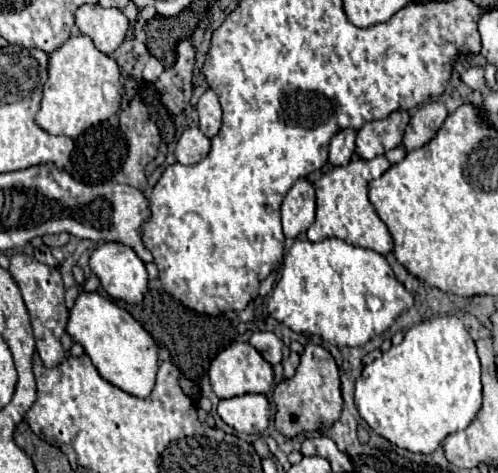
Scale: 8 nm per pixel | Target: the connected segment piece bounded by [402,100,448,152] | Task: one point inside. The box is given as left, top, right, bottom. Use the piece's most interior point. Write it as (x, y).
(424, 123)

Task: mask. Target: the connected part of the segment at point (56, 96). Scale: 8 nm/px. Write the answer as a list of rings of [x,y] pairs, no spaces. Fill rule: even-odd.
[[[88,36],[68,38],[62,48],[50,54],[48,82],[36,122],[50,134],[78,138],[86,128],[108,120],[118,112],[122,100],[122,70],[110,56],[102,54]]]

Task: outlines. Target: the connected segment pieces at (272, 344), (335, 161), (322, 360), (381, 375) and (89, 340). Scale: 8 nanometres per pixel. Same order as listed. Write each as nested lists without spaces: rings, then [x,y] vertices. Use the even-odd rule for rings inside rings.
[[[254,332],[250,344],[274,366],[282,360],[282,340],[274,332]]]
[[[340,130],[332,142],[330,142],[330,154],[328,154],[328,162],[332,166],[346,166],[354,154],[354,144],[356,140],[356,132],[354,130]]]
[[[308,344],[300,356],[300,364],[292,378],[282,380],[274,392],[272,400],[276,404],[276,430],[284,436],[298,436],[304,432],[314,432],[330,428],[342,412],[342,394],[340,394],[340,376],[338,366],[328,350],[318,344]]]
[[[438,316],[414,324],[398,346],[392,346],[372,364],[364,366],[362,378],[356,380],[356,408],[358,406],[360,416],[376,434],[410,452],[432,454],[448,434],[464,430],[482,406],[480,360],[464,324],[456,316]]]
[[[82,290],[68,314],[66,332],[84,348],[104,380],[138,398],[146,398],[152,392],[158,370],[158,346],[152,336],[112,300],[98,292]]]

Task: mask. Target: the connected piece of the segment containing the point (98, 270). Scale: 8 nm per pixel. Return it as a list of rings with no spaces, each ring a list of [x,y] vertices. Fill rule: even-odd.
[[[106,242],[94,250],[90,268],[112,298],[132,304],[142,302],[148,290],[148,272],[132,248],[118,242]]]

